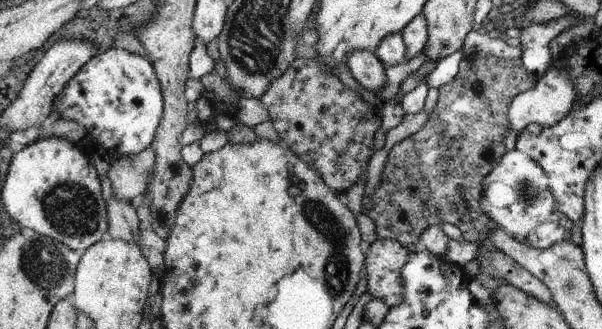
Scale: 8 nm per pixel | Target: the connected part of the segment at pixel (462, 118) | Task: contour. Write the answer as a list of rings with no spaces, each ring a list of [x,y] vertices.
[[[473,54],[470,58],[464,58],[459,68],[456,78],[439,89],[438,103],[424,128],[394,145],[385,159],[387,164],[384,165],[376,191],[371,196],[364,195],[363,214],[374,222],[378,239],[398,241],[404,247],[416,250],[420,247],[422,232],[432,225],[442,227],[443,224],[450,223],[459,228],[463,239],[470,243],[488,243],[490,233],[497,229],[491,218],[483,213],[485,180],[508,152],[506,138],[509,133],[510,102],[518,94],[536,86],[537,79],[526,72],[522,60],[518,58],[504,60]]]

